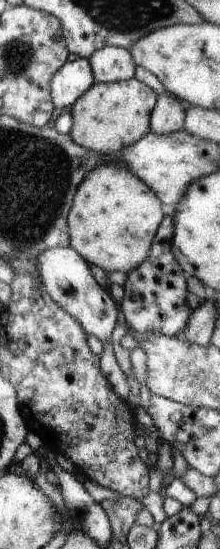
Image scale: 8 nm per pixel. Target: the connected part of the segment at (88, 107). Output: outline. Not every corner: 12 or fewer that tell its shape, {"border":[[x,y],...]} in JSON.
{"border":[[95,81],[68,109],[69,136],[114,156],[151,130],[157,91]]}

